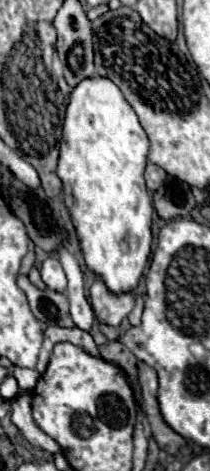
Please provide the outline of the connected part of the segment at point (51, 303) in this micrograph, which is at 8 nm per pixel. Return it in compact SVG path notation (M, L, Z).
M27 275L17 277L19 289L27 295L31 313L45 325L59 325L59 327L73 327L73 319L69 315L69 301L65 293L57 293L51 289L37 289L29 283Z

